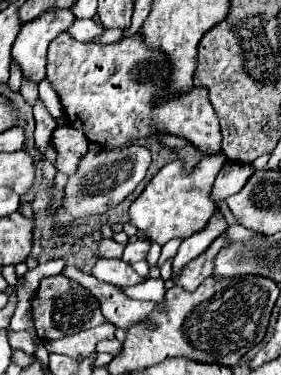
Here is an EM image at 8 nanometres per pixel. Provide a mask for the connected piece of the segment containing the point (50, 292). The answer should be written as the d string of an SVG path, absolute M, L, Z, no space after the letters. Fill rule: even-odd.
M55 275L55 277L41 279L39 291L33 297L33 323L37 329L37 337L41 341L49 341L49 339L61 339L97 327L105 323L105 317L99 309L99 301L89 291L85 291L75 281L65 279L63 275Z

